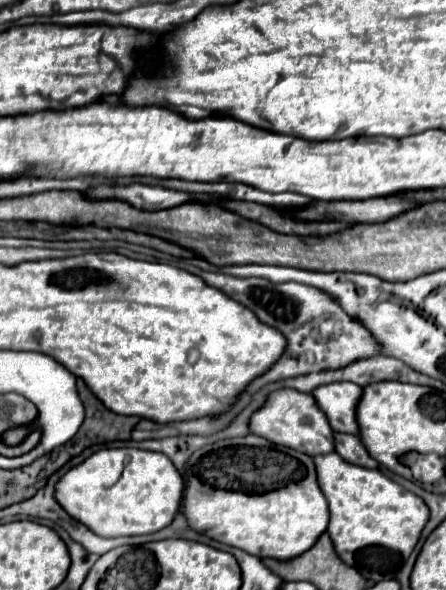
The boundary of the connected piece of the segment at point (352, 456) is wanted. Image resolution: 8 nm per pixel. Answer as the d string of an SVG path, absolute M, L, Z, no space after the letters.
M334 434L334 448L350 464L364 466L364 468L376 468L376 462L370 458L362 440L356 434Z

